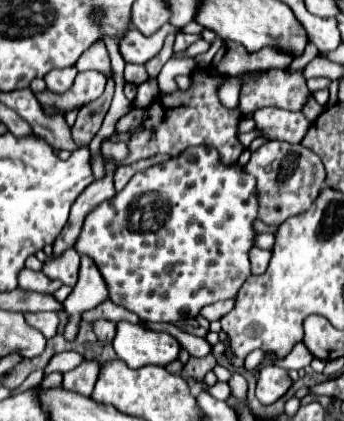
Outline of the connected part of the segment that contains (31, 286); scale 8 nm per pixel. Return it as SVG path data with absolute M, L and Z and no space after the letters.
M23 268L19 272L19 286L23 290L33 290L33 292L43 292L43 294L53 294L61 282L47 278L43 272L35 272L29 268Z

